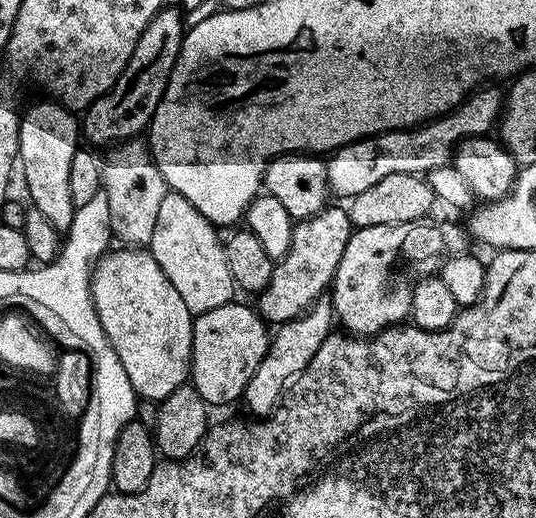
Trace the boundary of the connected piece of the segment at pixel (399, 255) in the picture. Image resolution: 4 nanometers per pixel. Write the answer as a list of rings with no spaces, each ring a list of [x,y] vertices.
[[[421,219],[397,225],[366,227],[352,232],[346,243],[346,251],[342,251],[342,259],[338,259],[338,271],[330,286],[332,312],[341,330],[358,337],[370,337],[383,329],[401,324],[412,312],[412,289],[416,282],[439,274],[448,258],[457,257],[469,248],[470,237],[463,224],[440,221],[437,225],[431,225],[430,222]]]

